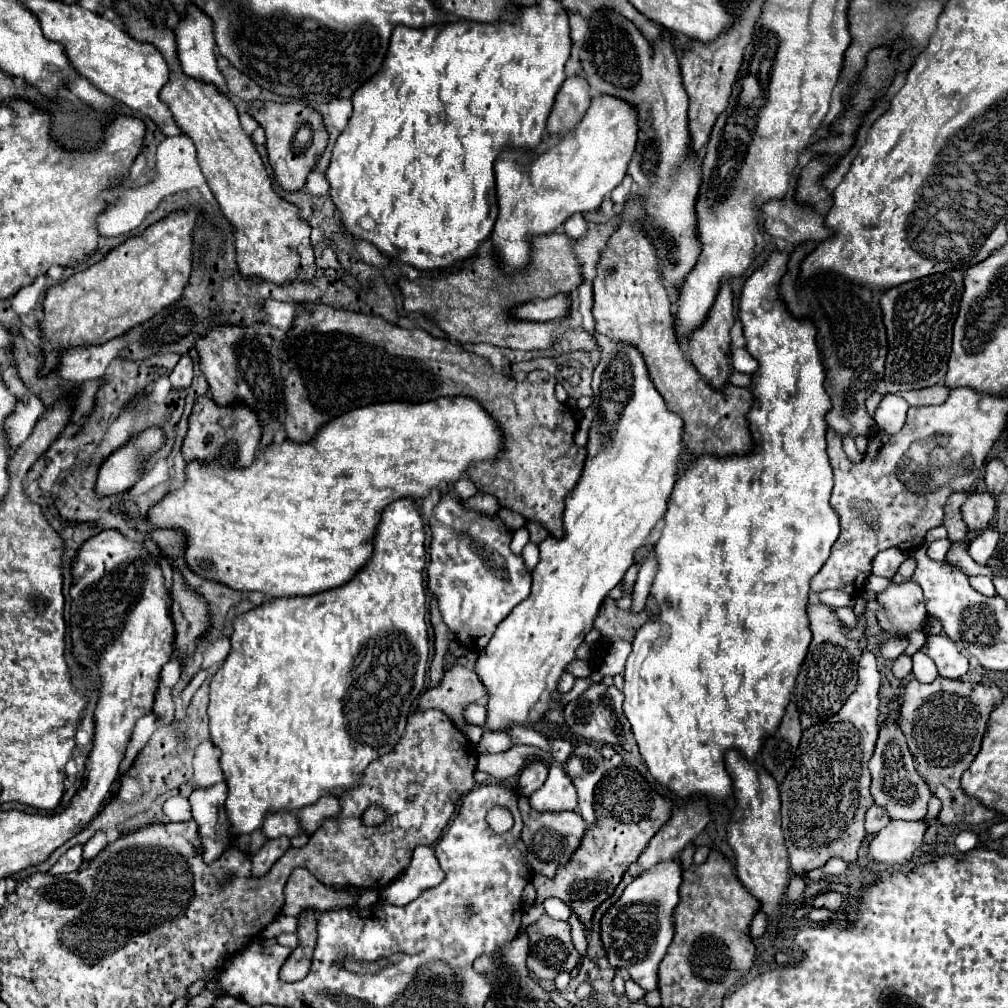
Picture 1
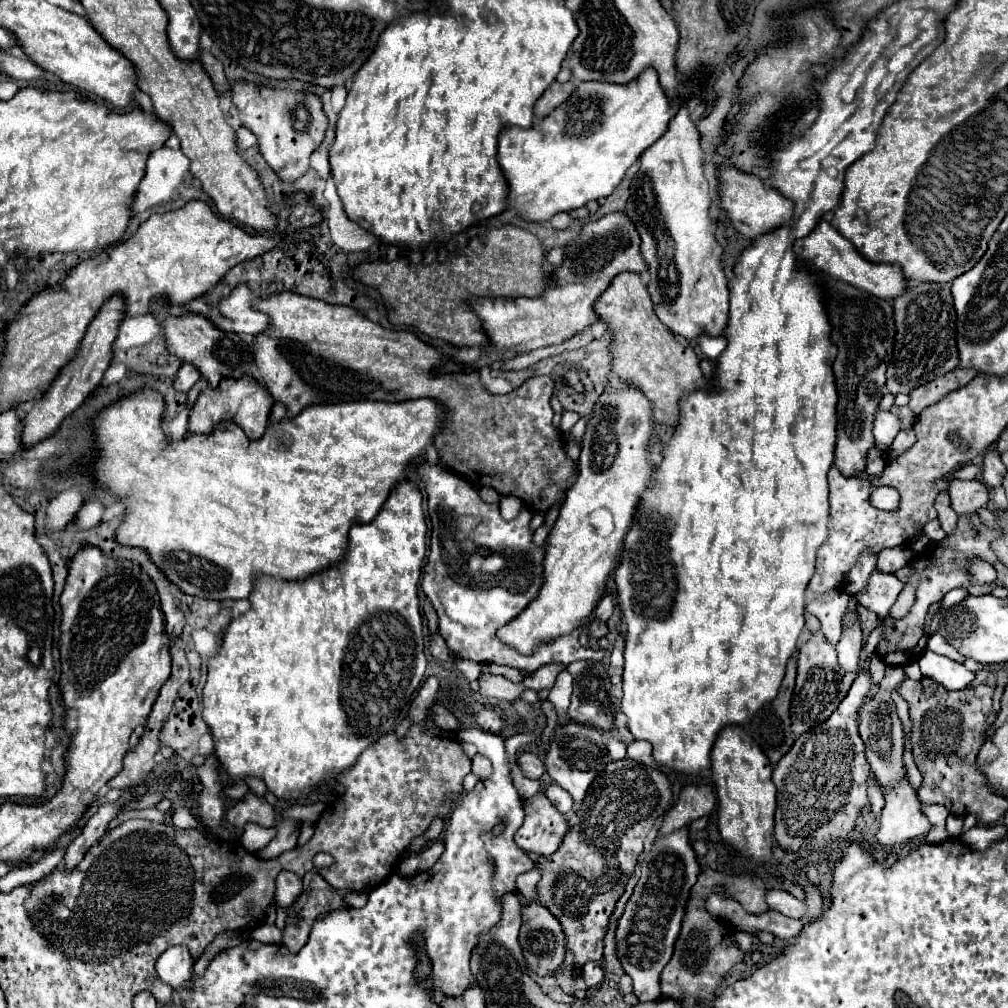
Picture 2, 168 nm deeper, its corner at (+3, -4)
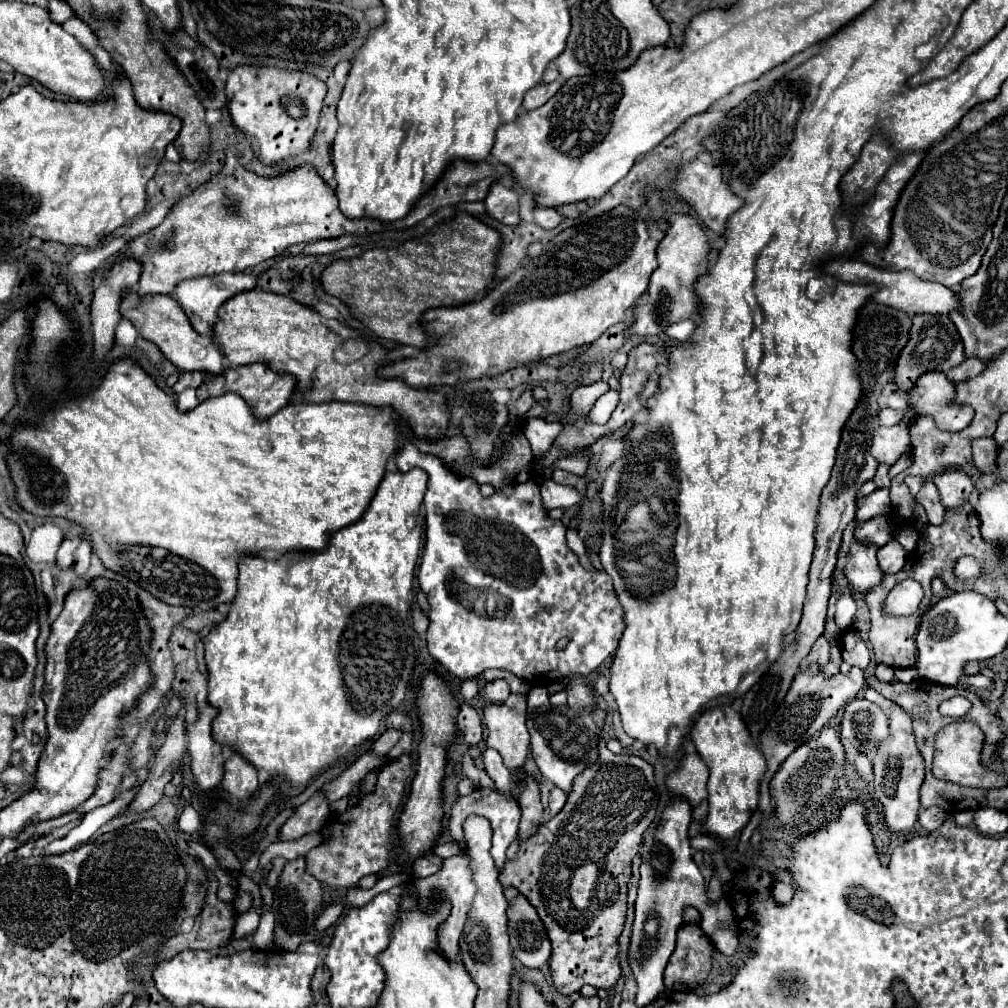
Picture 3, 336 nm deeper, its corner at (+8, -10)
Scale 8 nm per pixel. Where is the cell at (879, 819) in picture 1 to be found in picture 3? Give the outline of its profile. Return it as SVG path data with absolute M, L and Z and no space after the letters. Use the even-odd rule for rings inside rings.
M857 754L855 756L855 768L857 768L857 772L861 774L861 778L865 780L865 782L871 782L871 760L867 758L867 754Z

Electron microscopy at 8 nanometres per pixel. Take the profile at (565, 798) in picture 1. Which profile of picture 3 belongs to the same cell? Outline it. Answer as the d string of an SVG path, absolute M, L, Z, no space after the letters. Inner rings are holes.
M551 788L551 792L549 792L549 810L551 810L551 816L555 816L565 806L565 800L567 800L567 794L561 788Z

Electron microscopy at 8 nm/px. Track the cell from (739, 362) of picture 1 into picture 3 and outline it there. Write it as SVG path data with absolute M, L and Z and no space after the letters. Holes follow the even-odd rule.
M685 318L685 320L679 320L679 322L675 322L675 324L669 324L663 332L669 336L669 338L673 338L673 340L687 340L689 338L689 334L695 330L695 322L693 320L689 320L689 318Z

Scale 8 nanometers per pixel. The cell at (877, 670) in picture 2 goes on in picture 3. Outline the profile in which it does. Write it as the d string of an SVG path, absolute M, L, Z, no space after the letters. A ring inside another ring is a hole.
M867 688L863 692L863 698L877 704L885 712L885 716L889 720L889 736L883 742L879 742L875 758L873 758L873 774L875 774L873 790L875 790L875 798L883 804L885 822L889 824L889 828L893 832L907 832L917 822L919 788L921 788L923 778L925 778L925 762L923 762L923 756L919 754L917 744L915 744L911 718L903 708L899 708L897 704L883 698L879 692L875 692L871 688Z

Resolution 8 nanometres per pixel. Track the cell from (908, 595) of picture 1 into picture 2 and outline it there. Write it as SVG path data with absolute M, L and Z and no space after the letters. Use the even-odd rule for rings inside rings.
M872 572L868 586L864 592L860 592L860 596L856 596L860 600L860 604L864 608L868 608L870 612L874 612L878 618L886 618L890 614L890 608L894 606L896 596L902 590L902 582L892 574L882 574L882 572Z

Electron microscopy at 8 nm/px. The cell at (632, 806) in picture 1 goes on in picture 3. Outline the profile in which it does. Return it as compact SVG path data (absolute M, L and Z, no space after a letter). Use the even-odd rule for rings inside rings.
M605 742L599 744L599 758L595 764L591 764L589 768L585 768L575 780L573 780L573 790L567 798L567 804L563 806L563 810L553 816L547 824L539 826L539 830L521 842L519 852L515 856L515 860L507 860L503 866L503 872L499 874L499 882L503 886L513 886L517 888L537 910L547 936L551 940L551 958L549 958L549 968L551 968L551 978L555 988L561 994L573 994L579 992L581 986L591 984L595 988L611 988L619 978L621 978L621 964L619 964L619 936L623 932L623 924L625 924L625 912L627 912L627 884L631 878L631 860L637 856L637 848L643 842L643 832L647 830L647 826L653 822L657 812L657 786L655 786L655 776L653 776L653 768L651 764L647 764L643 758L639 756L625 756L625 754L613 754L605 748Z

